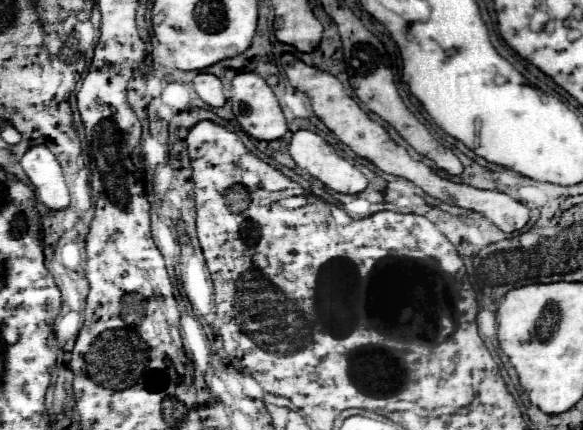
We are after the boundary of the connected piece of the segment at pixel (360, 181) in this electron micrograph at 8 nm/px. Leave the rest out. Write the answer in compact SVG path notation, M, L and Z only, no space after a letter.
M298 130L292 136L292 142L290 142L290 156L294 158L298 168L306 170L312 178L320 180L324 186L332 188L334 192L340 192L340 194L360 194L360 192L366 190L366 184L368 184L366 176L356 166L352 166L350 162L340 158L336 154L336 150L322 136L318 136L316 132Z

